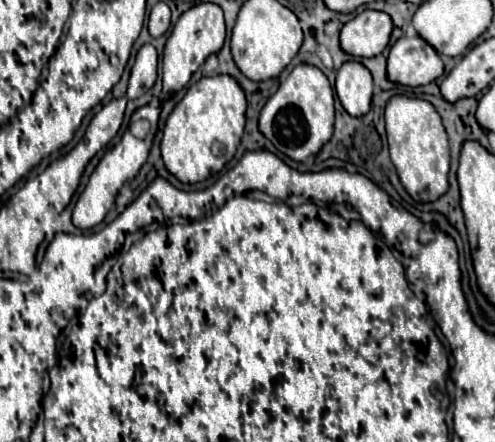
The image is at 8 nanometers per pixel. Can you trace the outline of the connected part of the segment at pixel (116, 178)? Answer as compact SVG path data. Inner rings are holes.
M142 106L140 110L136 110L136 112L134 112L134 120L146 118L148 121L130 122L119 143L102 156L102 160L98 162L96 170L92 172L92 176L90 176L90 180L88 180L84 192L80 194L80 198L78 198L76 206L74 206L72 223L76 228L88 230L88 228L100 224L100 222L104 220L104 216L108 214L108 210L110 210L112 204L114 204L114 198L116 198L118 190L138 174L138 170L142 168L142 164L148 160L152 142L145 142L145 138L149 131L150 134L156 132L158 114L160 114L160 110L152 110L150 106ZM149 122L152 124L152 130L150 130Z

